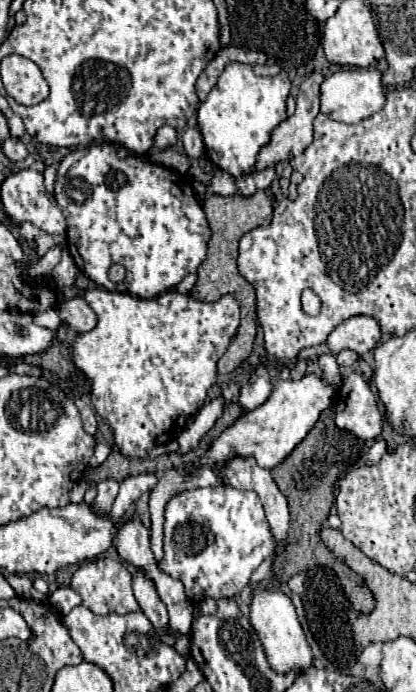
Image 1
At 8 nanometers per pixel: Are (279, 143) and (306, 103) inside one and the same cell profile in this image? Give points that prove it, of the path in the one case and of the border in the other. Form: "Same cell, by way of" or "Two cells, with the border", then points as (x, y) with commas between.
Same cell, by way of (292, 125)

